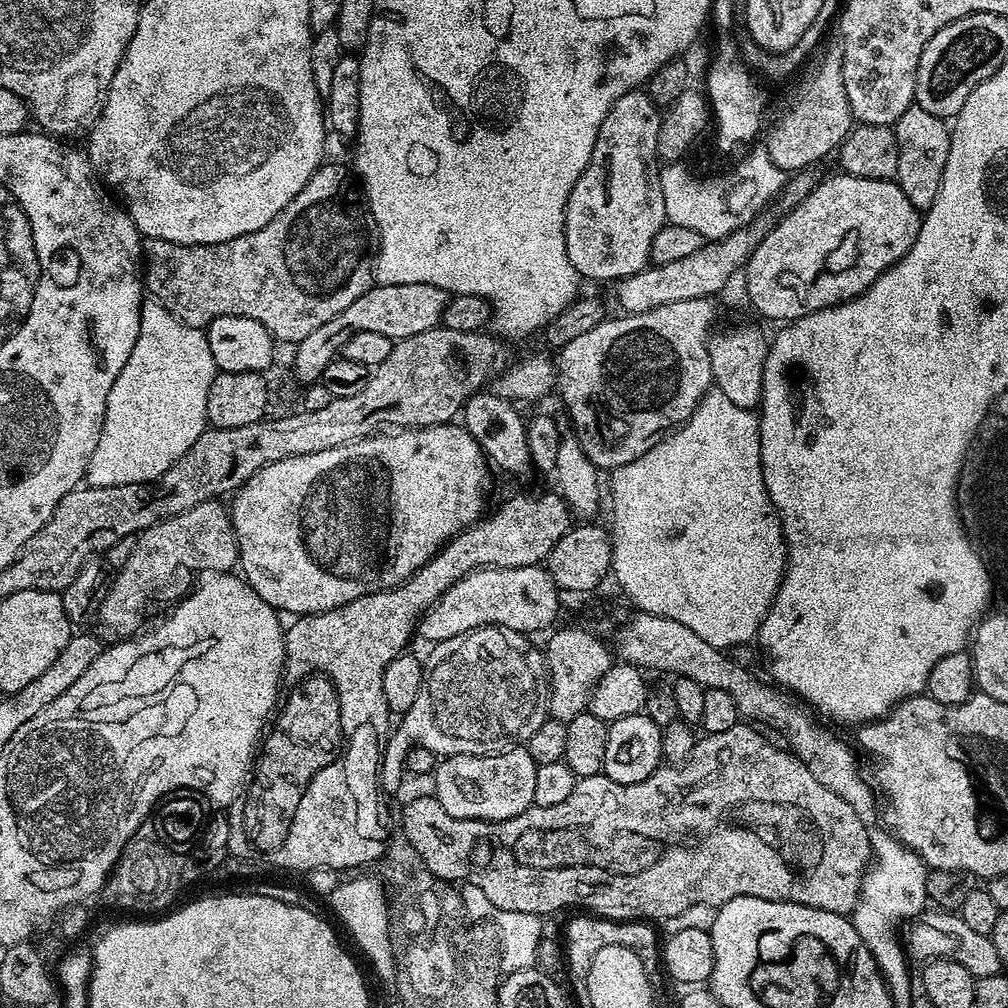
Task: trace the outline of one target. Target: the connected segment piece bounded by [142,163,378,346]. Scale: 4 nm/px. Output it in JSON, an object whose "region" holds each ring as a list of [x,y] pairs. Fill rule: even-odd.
{"region":[[[327,164],[316,169],[310,182],[306,182],[306,186],[302,186],[300,193],[285,208],[278,210],[278,214],[274,214],[274,218],[270,218],[270,222],[266,222],[266,226],[262,226],[262,230],[254,230],[250,234],[242,234],[238,238],[217,244],[175,244],[165,240],[145,239],[142,244],[142,256],[146,263],[142,268],[142,279],[151,299],[157,300],[167,312],[174,314],[186,326],[195,328],[207,329],[210,321],[223,316],[254,318],[254,322],[262,322],[262,326],[266,326],[273,341],[285,340],[289,346],[299,344],[302,338],[306,338],[306,334],[314,334],[314,330],[318,330],[318,326],[326,326],[326,322],[330,322],[338,314],[342,314],[342,310],[346,310],[346,306],[350,306],[350,302],[362,298],[362,294],[366,294],[366,290],[373,287],[374,257],[378,251],[378,229],[372,223],[372,214],[361,189],[357,187],[350,175],[349,165],[347,168],[344,164]]]}

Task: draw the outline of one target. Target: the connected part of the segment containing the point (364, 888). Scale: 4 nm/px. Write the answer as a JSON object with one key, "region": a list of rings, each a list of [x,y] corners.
{"region":[[[364,874],[353,875],[356,876],[353,880],[341,879],[336,889],[332,892],[330,903],[332,903],[333,910],[336,911],[337,918],[348,927],[348,932],[352,935],[353,942],[364,951],[365,958],[372,963],[373,970],[382,979],[392,982],[396,978],[396,963],[394,962],[394,954],[390,946],[390,934],[388,933],[388,902],[390,897],[385,885],[375,875],[373,875],[374,877],[360,875]]]}

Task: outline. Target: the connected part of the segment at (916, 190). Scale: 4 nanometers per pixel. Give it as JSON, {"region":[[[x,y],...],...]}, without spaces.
{"region":[[[913,106],[898,118],[894,125],[898,142],[898,170],[895,181],[902,194],[910,198],[910,202],[921,210],[928,209],[938,198],[938,190],[942,186],[942,174],[946,170],[946,158],[950,154],[952,134],[941,117],[930,114],[930,110],[922,110]]]}

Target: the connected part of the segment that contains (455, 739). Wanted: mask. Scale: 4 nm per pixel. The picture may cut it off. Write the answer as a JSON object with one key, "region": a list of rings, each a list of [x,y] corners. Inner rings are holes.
{"region":[[[489,624],[487,628],[475,628],[458,634],[449,640],[431,645],[432,653],[423,661],[424,677],[418,699],[410,706],[407,716],[399,717],[398,726],[406,729],[413,726],[413,733],[407,739],[413,746],[435,752],[437,757],[470,754],[485,755],[486,750],[507,752],[509,748],[527,745],[534,731],[542,722],[550,719],[548,694],[550,677],[548,658],[543,651],[532,648],[525,633]]]}

